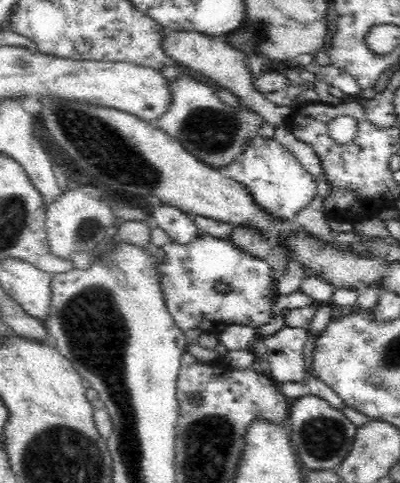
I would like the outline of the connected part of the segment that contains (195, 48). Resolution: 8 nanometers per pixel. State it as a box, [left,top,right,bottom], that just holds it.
[162,31,294,128]

